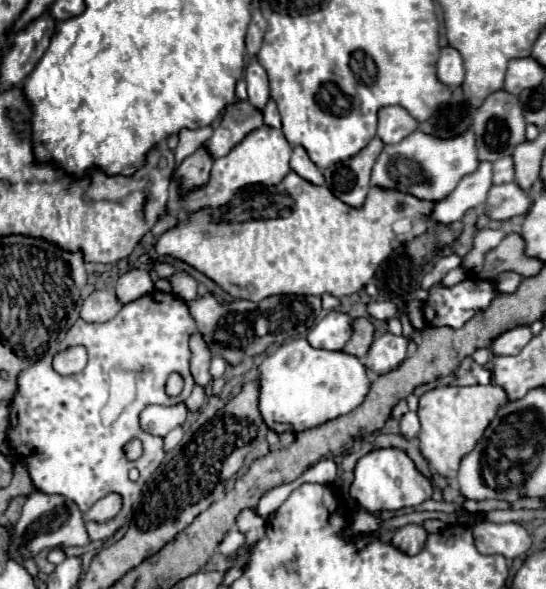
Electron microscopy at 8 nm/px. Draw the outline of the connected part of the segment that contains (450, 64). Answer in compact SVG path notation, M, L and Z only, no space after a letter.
M444 47L438 59L438 79L448 85L448 87L460 87L464 81L464 65L462 65L462 57L456 49L452 47Z

